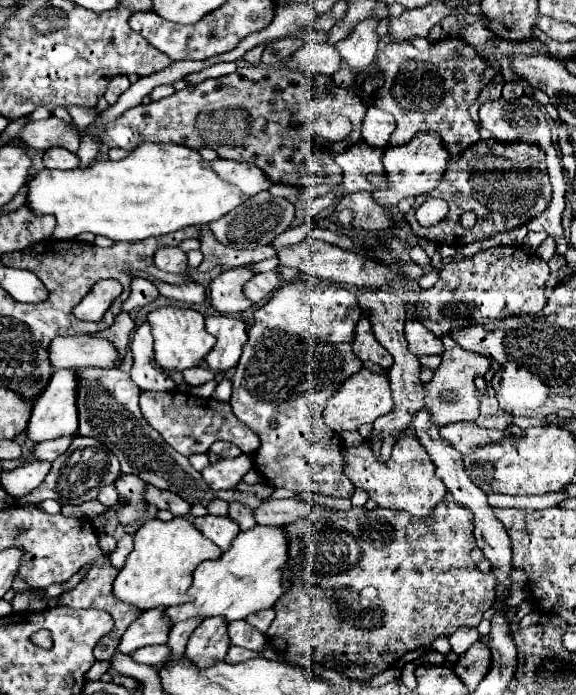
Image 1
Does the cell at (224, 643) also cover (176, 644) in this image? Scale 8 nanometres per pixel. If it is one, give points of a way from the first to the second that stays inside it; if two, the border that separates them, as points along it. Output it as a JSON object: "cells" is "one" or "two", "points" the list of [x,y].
{"cells":"two","points":[[185,659],[185,649],[190,634],[192,634],[192,632],[194,632],[194,630],[203,622],[203,619]]}

